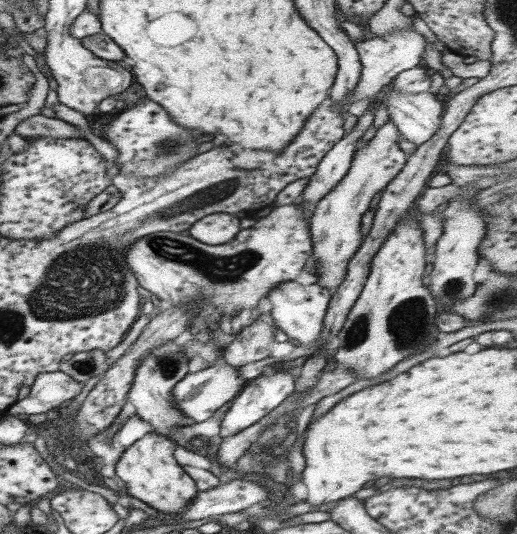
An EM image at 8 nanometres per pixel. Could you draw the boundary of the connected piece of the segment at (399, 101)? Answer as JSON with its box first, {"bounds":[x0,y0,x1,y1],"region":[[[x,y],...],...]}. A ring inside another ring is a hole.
{"bounds":[385,89,442,147],"region":[[[391,89],[385,108],[401,138],[415,147],[431,138],[442,118],[442,99],[438,97],[429,91],[407,94]]]}

